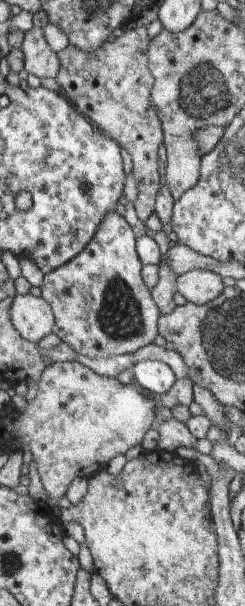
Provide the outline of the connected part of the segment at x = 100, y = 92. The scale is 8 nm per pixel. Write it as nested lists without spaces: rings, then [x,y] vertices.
[[[145,26],[124,31],[114,42],[106,42],[97,50],[84,52],[76,46],[68,46],[60,52],[61,68],[55,78],[60,85],[60,92],[64,94],[78,112],[88,120],[93,120],[99,130],[112,140],[118,140],[118,144],[130,154],[132,159],[132,174],[138,187],[138,198],[134,202],[137,217],[146,222],[154,212],[154,200],[160,192],[160,172],[158,172],[158,150],[164,142],[162,136],[162,121],[158,114],[154,114],[154,108],[150,104],[150,90],[153,90],[154,77],[149,68],[149,43],[150,38]]]

